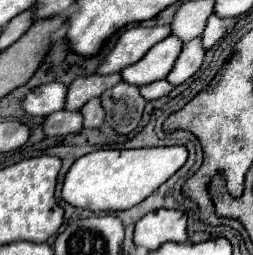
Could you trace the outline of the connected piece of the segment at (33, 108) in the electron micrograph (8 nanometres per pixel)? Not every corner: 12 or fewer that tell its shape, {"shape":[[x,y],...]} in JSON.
{"shape":[[41,84],[23,98],[31,116],[63,110],[67,86]]}

